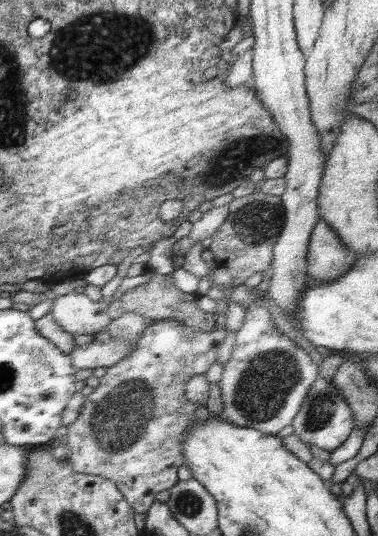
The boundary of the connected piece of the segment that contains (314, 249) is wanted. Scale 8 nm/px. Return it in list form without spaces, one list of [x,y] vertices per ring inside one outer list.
[[[319,218],[308,249],[308,277],[326,282],[346,275],[356,264],[356,255],[348,251],[340,237]]]

